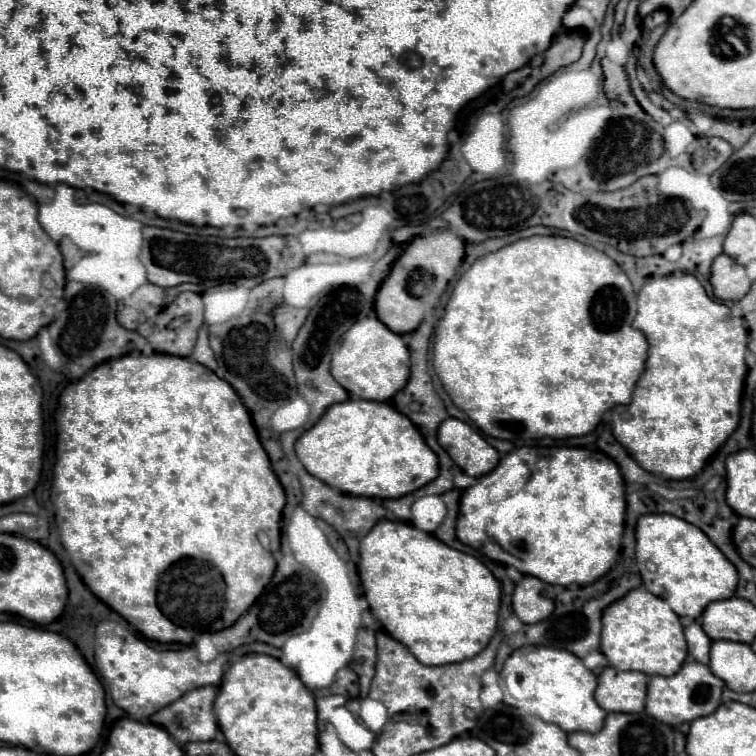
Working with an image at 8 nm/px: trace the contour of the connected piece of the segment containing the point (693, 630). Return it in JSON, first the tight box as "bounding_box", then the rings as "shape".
{"bounding_box":[685,622,711,664],"shape":[[[693,622],[691,626],[685,628],[685,638],[689,646],[689,654],[703,664],[709,664],[709,648],[711,648],[711,638],[701,628],[701,622]]]}

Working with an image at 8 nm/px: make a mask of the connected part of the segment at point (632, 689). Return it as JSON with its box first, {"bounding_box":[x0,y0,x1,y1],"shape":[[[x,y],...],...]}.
{"bounding_box":[595,666,649,712],"shape":[[[607,666],[599,674],[595,700],[607,712],[643,712],[647,680],[649,676],[643,672],[619,672]]]}

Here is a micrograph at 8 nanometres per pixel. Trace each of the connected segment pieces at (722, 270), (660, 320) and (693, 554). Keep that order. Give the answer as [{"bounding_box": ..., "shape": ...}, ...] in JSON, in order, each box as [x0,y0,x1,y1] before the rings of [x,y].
[{"bounding_box":[711,254,751,302],"shape":[[[719,254],[711,266],[711,286],[715,298],[735,302],[749,292],[751,280],[741,264],[737,264],[727,254]]]},{"bounding_box":[613,272,749,480],"shape":[[[687,272],[649,278],[637,294],[637,306],[633,328],[645,334],[649,358],[633,390],[631,404],[623,406],[623,414],[613,416],[613,435],[647,472],[667,480],[695,478],[739,426],[749,334],[743,318],[735,316],[727,304],[711,300],[701,282]]]},{"bounding_box":[635,514,739,618],"shape":[[[645,514],[637,520],[635,538],[635,558],[645,588],[665,598],[675,614],[699,618],[709,602],[725,600],[735,594],[739,578],[735,566],[695,524],[673,514]]]}]

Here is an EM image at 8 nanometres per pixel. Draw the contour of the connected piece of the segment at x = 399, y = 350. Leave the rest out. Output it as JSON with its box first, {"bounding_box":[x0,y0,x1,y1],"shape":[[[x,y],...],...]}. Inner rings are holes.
{"bounding_box":[331,318,413,402],"shape":[[[363,318],[355,322],[339,340],[333,360],[331,374],[333,378],[353,396],[373,402],[389,402],[399,390],[405,388],[409,380],[409,348],[404,337],[411,337],[413,332],[395,334],[383,322],[373,318]]]}

